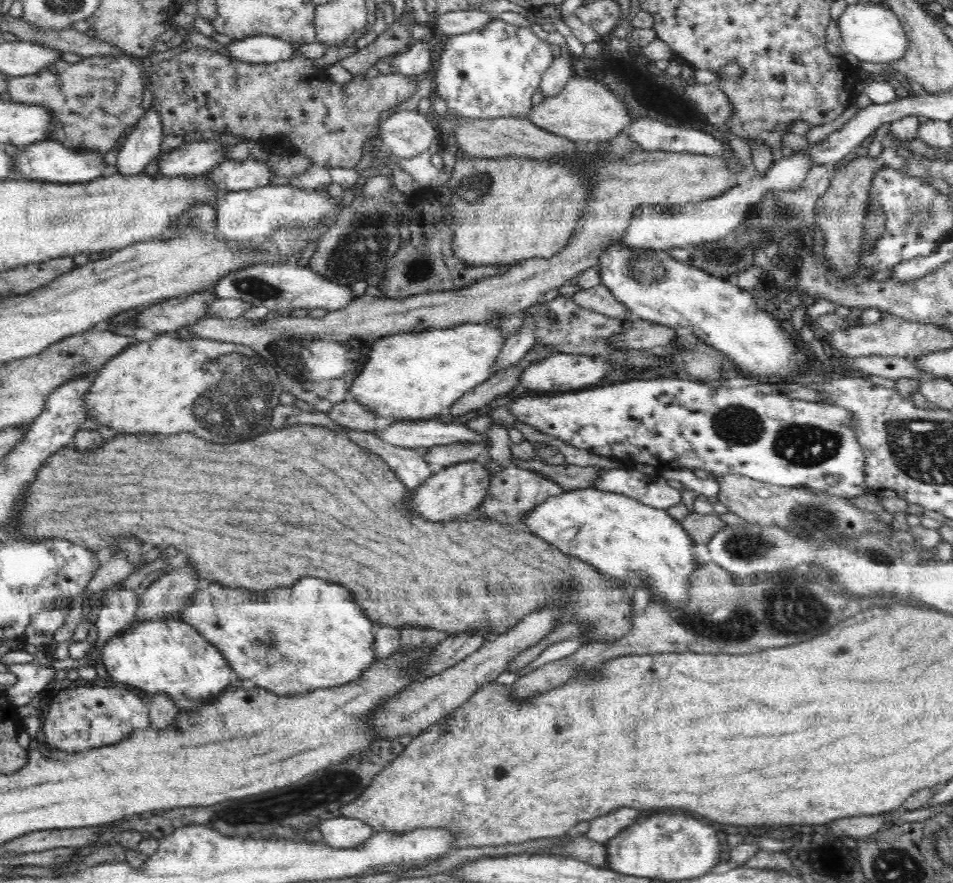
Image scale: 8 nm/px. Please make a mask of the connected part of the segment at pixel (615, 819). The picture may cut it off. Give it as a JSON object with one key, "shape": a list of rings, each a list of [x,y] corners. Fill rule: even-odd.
{"shape":[[[632,807],[618,808],[603,818],[591,821],[588,831],[582,836],[598,843],[605,843],[619,834],[619,831],[634,823],[639,818],[638,814],[639,810]]]}

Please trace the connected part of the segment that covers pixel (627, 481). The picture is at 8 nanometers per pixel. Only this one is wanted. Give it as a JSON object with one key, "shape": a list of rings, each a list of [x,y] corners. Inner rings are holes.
{"shape":[[[620,467],[603,470],[603,474],[592,482],[592,486],[601,491],[625,494],[657,509],[666,509],[680,504],[682,500],[680,491],[674,489],[668,482],[661,473],[651,477],[637,472],[632,467],[629,469]]]}

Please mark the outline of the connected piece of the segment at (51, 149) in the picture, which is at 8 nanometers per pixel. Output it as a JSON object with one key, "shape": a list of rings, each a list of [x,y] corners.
{"shape":[[[48,139],[17,151],[12,157],[12,176],[24,181],[74,185],[102,177],[104,164],[103,158],[97,152],[75,152],[74,149],[67,149],[60,143]]]}

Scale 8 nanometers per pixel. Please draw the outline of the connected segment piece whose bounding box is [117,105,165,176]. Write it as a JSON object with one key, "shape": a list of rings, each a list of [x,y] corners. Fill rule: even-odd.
{"shape":[[[152,105],[134,125],[132,134],[120,145],[117,172],[124,176],[144,173],[144,168],[152,162],[152,158],[158,156],[164,141],[159,113],[155,112]]]}

